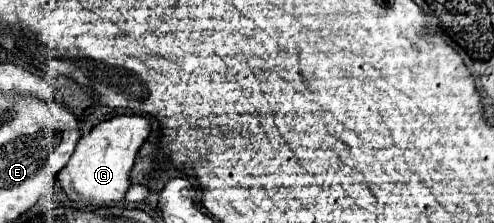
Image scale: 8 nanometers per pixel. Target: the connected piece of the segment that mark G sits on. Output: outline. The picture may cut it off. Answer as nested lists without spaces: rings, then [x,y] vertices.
[[[114,116],[96,124],[88,136],[82,136],[76,144],[68,164],[58,172],[58,182],[72,202],[84,202],[80,206],[114,206],[120,202],[130,186],[130,170],[134,158],[150,134],[150,120],[144,116]]]

